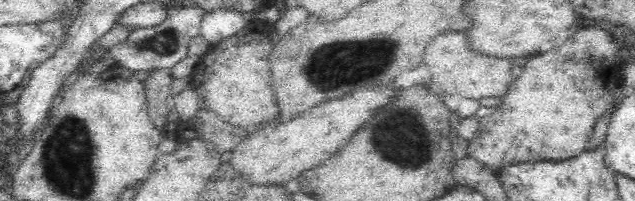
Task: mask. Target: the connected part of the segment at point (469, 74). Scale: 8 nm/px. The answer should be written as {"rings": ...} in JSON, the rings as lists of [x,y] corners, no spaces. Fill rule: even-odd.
{"rings":[[[464,33],[435,36],[427,44],[423,55],[423,63],[429,68],[433,82],[439,84],[437,88],[443,90],[448,96],[459,96],[461,99],[477,101],[482,98],[495,98],[495,96],[507,94],[509,84],[513,80],[506,59],[488,58],[483,54],[469,52]]]}

